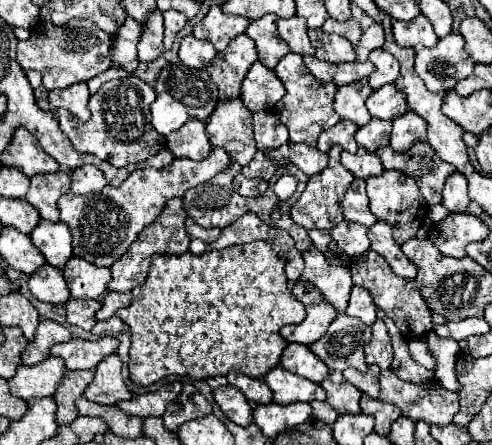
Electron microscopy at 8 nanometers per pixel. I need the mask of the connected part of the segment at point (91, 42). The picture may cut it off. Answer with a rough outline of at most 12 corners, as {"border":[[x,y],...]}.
{"border":[[84,19],[40,21],[18,65],[44,87],[88,81],[110,63],[112,37]]}

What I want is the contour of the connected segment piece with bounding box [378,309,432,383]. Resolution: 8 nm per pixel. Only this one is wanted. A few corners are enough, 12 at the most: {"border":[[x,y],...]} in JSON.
{"border":[[378,309],[394,345],[392,371],[406,381],[424,383],[432,371],[416,363],[394,321]]}

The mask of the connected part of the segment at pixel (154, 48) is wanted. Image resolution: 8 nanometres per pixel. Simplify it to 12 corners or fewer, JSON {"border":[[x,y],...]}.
{"border":[[154,9],[138,43],[142,63],[164,53],[162,11]]}

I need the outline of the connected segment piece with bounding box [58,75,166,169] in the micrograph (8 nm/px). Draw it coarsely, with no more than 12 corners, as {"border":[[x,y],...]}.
{"border":[[134,75],[58,109],[74,149],[118,169],[166,147],[150,125],[154,89]]}

